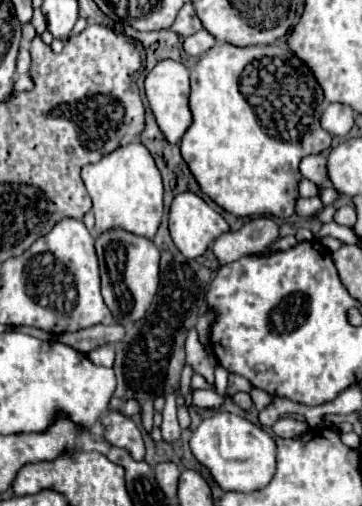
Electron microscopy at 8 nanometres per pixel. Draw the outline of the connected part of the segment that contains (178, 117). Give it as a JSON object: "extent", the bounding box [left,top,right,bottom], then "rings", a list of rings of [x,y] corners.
{"extent":[144,59,192,143],"rings":[[[164,59],[146,75],[146,81],[144,81],[146,99],[150,103],[150,109],[156,117],[158,127],[162,129],[162,133],[166,135],[170,143],[180,143],[184,131],[190,127],[190,121],[192,121],[192,115],[188,109],[188,93],[190,93],[188,75],[190,73],[184,67],[184,63],[174,61],[174,59]]]}

